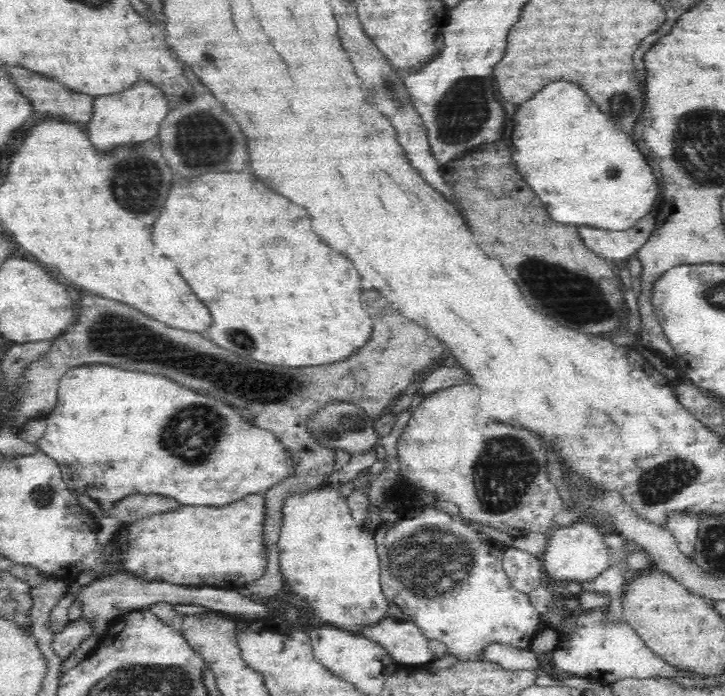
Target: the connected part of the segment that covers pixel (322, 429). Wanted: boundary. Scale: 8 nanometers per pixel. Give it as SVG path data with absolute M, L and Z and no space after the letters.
M332 401L307 416L306 428L313 441L320 446L332 449L341 448L350 455L366 454L377 448L379 441L380 436L374 430L374 422L375 419L368 416L362 407L348 401Z

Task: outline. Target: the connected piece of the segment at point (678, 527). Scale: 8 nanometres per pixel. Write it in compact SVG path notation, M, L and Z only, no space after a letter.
M678 513L668 518L666 526L678 544L678 549L689 559L696 554L699 518L696 515Z

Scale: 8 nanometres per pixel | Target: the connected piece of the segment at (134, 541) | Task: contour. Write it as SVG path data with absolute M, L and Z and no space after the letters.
M262 493L248 494L244 498L236 502L232 502L226 506L189 506L183 505L179 510L171 511L168 513L152 514L152 516L146 516L146 518L136 519L134 522L122 524L119 527L119 531L113 535L112 540L113 552L118 556L118 560L122 562L122 568L128 574L135 576L136 578L142 578L144 580L154 580L156 582L169 582L170 584L182 584L184 586L198 587L198 584L204 584L204 587L218 587L228 590L238 589L242 585L246 585L248 582L262 578L267 567L267 554L264 549L264 543L262 543L262 531L263 531L263 517L264 517L264 496Z

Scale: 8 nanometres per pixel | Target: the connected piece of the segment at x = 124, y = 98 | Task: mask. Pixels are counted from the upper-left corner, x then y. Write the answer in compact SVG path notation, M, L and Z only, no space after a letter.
M134 86L134 90L126 90L126 94L114 94L106 98L100 96L93 100L93 113L84 131L102 156L120 146L143 144L152 138L158 138L160 123L169 111L163 94L158 94L158 90L152 86Z

